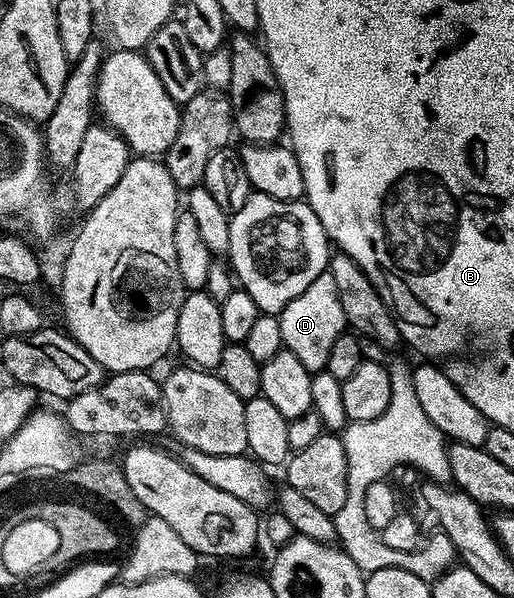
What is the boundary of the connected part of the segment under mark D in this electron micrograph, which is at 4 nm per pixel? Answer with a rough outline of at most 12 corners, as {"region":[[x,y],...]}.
{"region":[[328,273],[281,310],[284,350],[325,370],[347,331]]}

